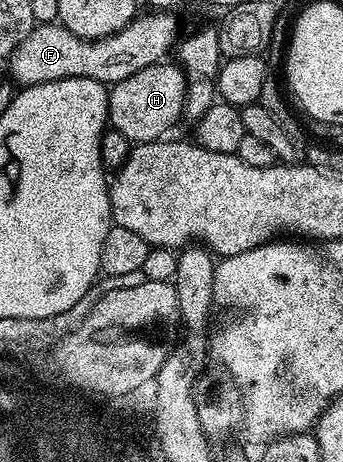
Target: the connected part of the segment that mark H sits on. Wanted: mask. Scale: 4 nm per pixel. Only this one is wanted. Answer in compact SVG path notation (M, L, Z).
M156 62L126 79L113 82L108 89L108 120L111 128L122 132L131 144L161 140L183 116L187 81L179 64Z

